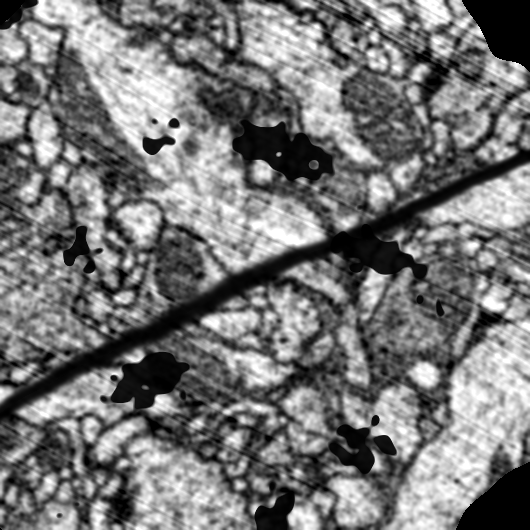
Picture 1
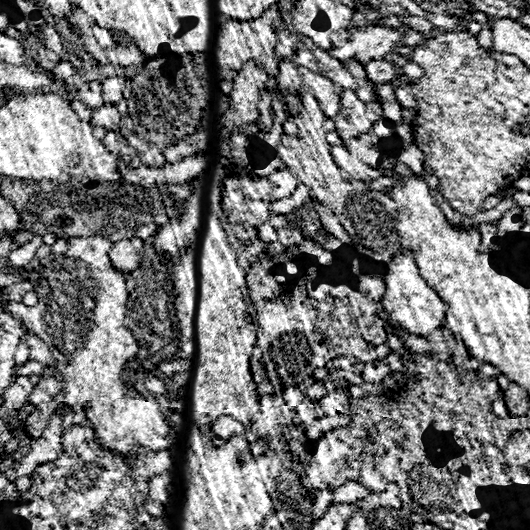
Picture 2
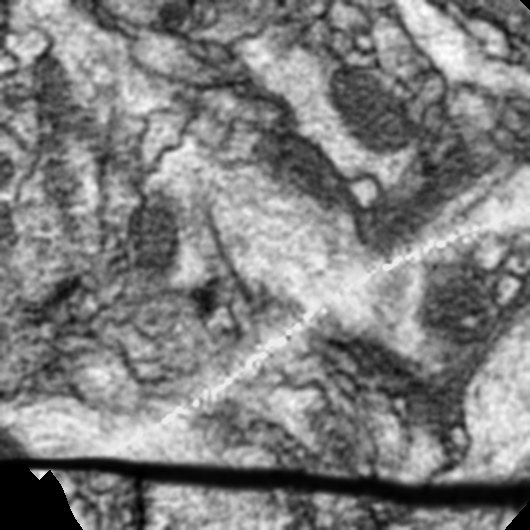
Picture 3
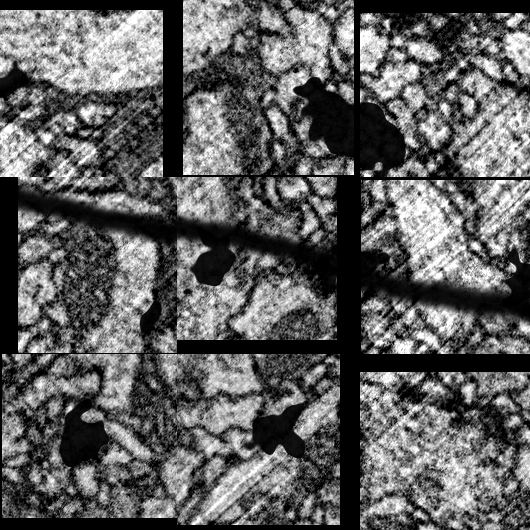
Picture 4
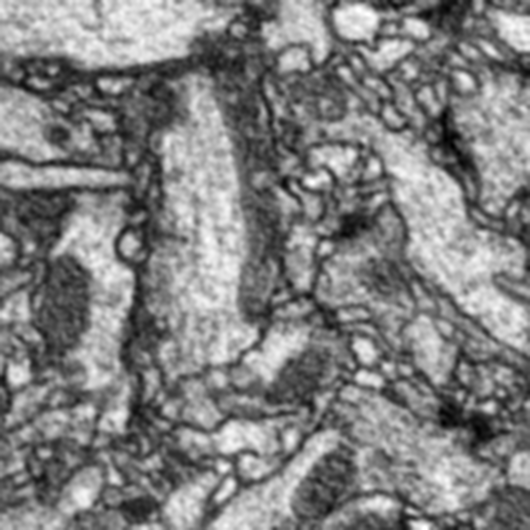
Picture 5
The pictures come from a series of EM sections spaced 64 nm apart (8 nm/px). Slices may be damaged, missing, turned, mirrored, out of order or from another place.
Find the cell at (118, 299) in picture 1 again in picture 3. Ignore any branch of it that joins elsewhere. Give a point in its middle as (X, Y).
(115, 286)

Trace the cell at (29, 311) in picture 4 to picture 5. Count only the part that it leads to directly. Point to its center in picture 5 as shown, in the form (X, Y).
(17, 309)

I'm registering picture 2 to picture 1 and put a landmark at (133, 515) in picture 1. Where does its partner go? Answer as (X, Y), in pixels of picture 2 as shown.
(511, 162)

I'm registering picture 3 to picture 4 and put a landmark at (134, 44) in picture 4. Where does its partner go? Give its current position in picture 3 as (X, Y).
(526, 371)

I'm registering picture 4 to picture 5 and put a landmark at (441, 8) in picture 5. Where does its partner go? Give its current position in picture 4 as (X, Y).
(445, 29)

